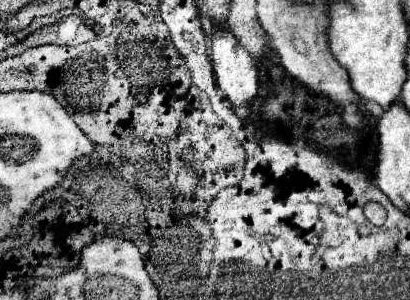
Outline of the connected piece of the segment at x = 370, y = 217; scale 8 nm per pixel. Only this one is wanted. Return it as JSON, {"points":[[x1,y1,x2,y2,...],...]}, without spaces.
{"points":[[369,201,363,211,365,211,365,217,367,217,367,221,369,221,371,225,383,225,383,223,385,223,387,213,385,213,385,209,383,209,379,203]]}

